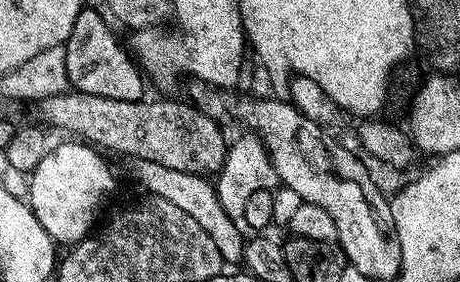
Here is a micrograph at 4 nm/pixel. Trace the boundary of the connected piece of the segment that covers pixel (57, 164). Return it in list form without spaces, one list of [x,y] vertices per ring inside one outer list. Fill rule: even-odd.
[[[67,140],[60,146],[52,145],[44,159],[37,164],[29,175],[29,205],[37,216],[41,228],[50,236],[52,242],[63,248],[70,248],[76,242],[92,233],[91,225],[103,206],[103,201],[115,190],[115,174],[106,162],[104,155],[96,147],[83,140]]]

